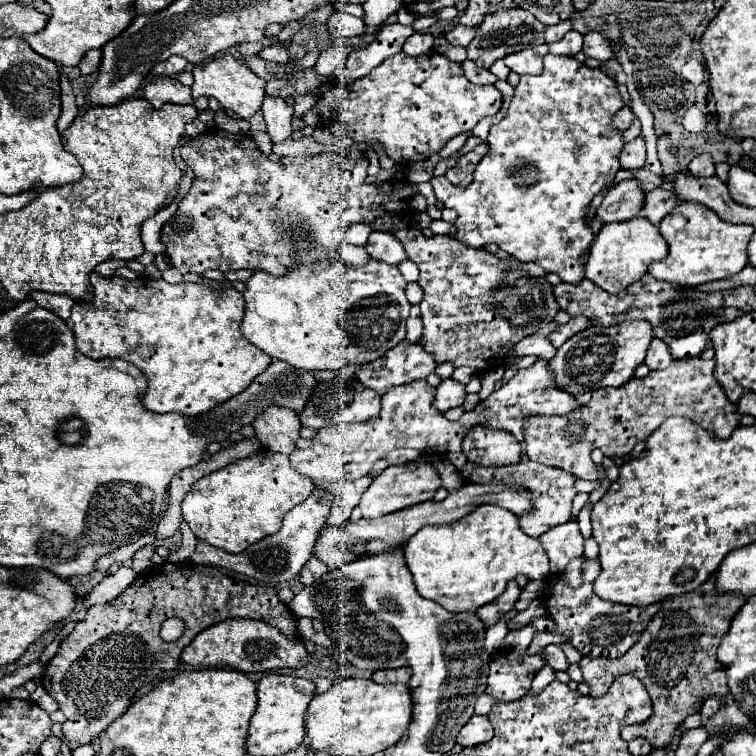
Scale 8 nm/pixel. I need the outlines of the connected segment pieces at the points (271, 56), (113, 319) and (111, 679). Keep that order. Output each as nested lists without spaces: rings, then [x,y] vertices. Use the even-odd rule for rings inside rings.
[[[275,43],[275,45],[269,45],[265,47],[261,53],[259,53],[261,59],[267,59],[267,61],[273,61],[273,63],[287,63],[291,57],[289,57],[289,49]]]
[[[91,273],[89,281],[93,285],[93,299],[73,305],[67,327],[73,331],[77,347],[83,355],[91,359],[119,357],[137,365],[149,379],[143,403],[153,413],[179,411],[191,417],[205,413],[247,389],[257,373],[271,363],[267,353],[241,335],[239,325],[245,313],[245,299],[243,293],[239,293],[229,281],[221,281],[221,291],[213,291],[205,283],[171,285],[163,279],[149,277],[127,281],[117,275],[103,279],[97,273]]]
[[[161,563],[145,569],[139,573],[139,577],[127,587],[121,597],[113,605],[93,605],[85,619],[75,625],[71,635],[63,639],[59,645],[55,657],[47,665],[43,673],[43,687],[45,691],[57,701],[59,709],[67,717],[67,721],[61,725],[63,737],[69,741],[69,747],[75,749],[79,745],[91,743],[99,733],[103,733],[113,719],[123,715],[135,695],[137,689],[143,685],[151,683],[157,675],[163,671],[173,671],[179,665],[179,657],[185,645],[193,641],[197,633],[203,629],[227,621],[227,619],[261,619],[273,627],[277,627],[285,637],[291,637],[293,641],[299,639],[295,615],[291,615],[289,607],[283,605],[277,597],[277,589],[273,587],[259,587],[259,585],[249,585],[243,581],[237,581],[223,575],[219,569],[211,565],[195,565],[195,563]],[[177,617],[185,623],[185,633],[173,643],[167,643],[159,637],[159,627],[165,619]]]

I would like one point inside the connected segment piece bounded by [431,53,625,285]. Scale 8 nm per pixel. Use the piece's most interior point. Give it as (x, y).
(556, 149)

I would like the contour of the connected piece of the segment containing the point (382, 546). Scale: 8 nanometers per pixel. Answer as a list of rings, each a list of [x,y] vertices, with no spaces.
[[[465,483],[461,489],[449,493],[449,497],[441,503],[437,501],[425,501],[425,503],[419,503],[419,505],[413,505],[409,509],[401,509],[397,513],[391,513],[391,515],[385,515],[381,519],[359,519],[359,521],[345,521],[341,523],[339,527],[323,527],[319,537],[317,537],[317,543],[315,543],[315,549],[313,549],[313,555],[323,561],[329,569],[337,569],[349,561],[355,561],[359,557],[367,557],[367,555],[377,555],[377,553],[385,553],[389,549],[395,549],[399,545],[403,545],[411,535],[415,535],[421,527],[425,525],[445,525],[445,523],[451,523],[451,521],[457,521],[465,515],[469,515],[477,505],[499,505],[503,509],[509,509],[511,513],[515,515],[523,515],[531,509],[531,499],[529,499],[529,493],[523,491],[523,489],[517,489],[517,487],[507,487],[503,483],[497,483],[497,485],[473,485],[473,483]]]

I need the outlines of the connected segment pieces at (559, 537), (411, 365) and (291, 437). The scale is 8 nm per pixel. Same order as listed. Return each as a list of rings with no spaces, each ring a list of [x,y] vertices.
[[[575,519],[541,535],[541,543],[551,561],[551,573],[563,573],[573,557],[583,555],[583,537]]]
[[[401,341],[385,357],[365,363],[357,371],[357,381],[373,389],[379,395],[385,395],[397,385],[407,385],[411,381],[427,379],[435,371],[437,363],[431,353],[427,353],[421,343]]]
[[[267,407],[253,423],[257,439],[269,451],[289,455],[299,439],[299,415],[285,407]]]

